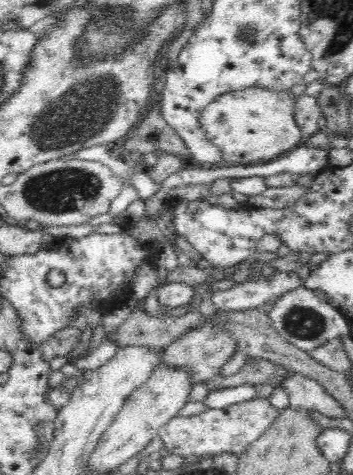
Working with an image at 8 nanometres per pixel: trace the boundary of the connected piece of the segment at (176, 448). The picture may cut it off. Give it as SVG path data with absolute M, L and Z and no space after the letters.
M256 398L231 404L226 408L208 409L196 416L176 415L168 424L160 428L158 436L169 453L186 456L216 456L231 452L240 454L258 437L262 436L278 418L280 410L268 398Z

